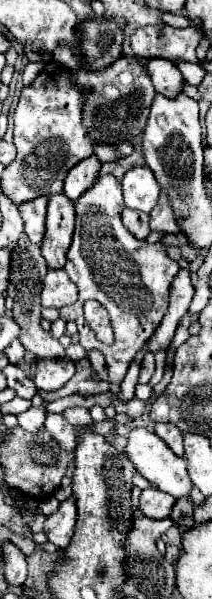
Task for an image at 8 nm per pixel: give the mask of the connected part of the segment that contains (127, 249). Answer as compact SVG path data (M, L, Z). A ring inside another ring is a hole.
M112 174L100 176L92 188L88 188L76 202L76 230L72 236L72 246L66 254L68 262L64 270L70 280L78 286L78 302L60 310L64 320L74 320L80 332L80 344L90 348L100 348L108 364L108 380L120 384L128 372L130 362L136 352L148 342L148 338L158 328L160 320L168 308L168 290L172 278L178 274L180 266L176 260L166 256L162 244L148 244L146 240L136 240L120 222L120 212L124 210L122 186ZM86 300L98 300L110 312L114 342L110 346L102 344L86 320L82 318L82 304Z

